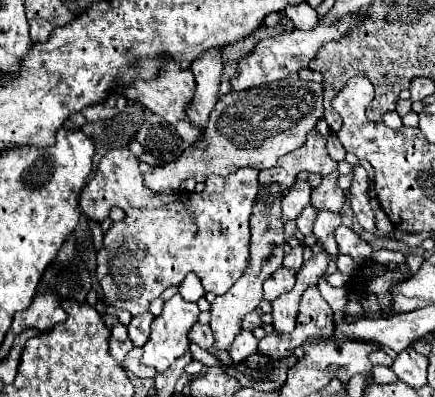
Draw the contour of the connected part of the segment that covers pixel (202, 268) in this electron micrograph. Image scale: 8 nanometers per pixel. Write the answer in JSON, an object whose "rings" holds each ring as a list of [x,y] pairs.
{"rings":[[[119,147],[109,151],[93,171],[91,179],[81,191],[81,208],[84,214],[96,221],[102,222],[109,216],[112,207],[121,207],[125,211],[125,219],[115,223],[109,233],[105,233],[103,247],[97,251],[97,279],[103,289],[105,303],[117,309],[129,311],[133,317],[141,315],[149,309],[149,303],[157,299],[167,287],[181,285],[189,273],[195,273],[205,291],[213,291],[223,295],[231,289],[231,285],[247,271],[247,245],[249,245],[249,217],[253,211],[253,203],[259,191],[257,173],[251,167],[237,169],[229,177],[207,177],[205,189],[201,193],[173,193],[161,195],[151,193],[143,185],[143,173],[139,169],[139,157],[131,153],[129,147]]]}

